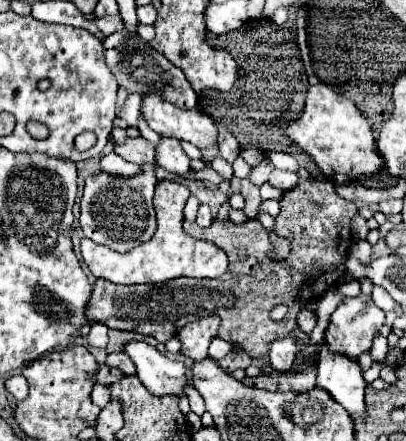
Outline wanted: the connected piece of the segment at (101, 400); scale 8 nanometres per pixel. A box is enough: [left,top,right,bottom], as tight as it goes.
[91,384,109,408]

